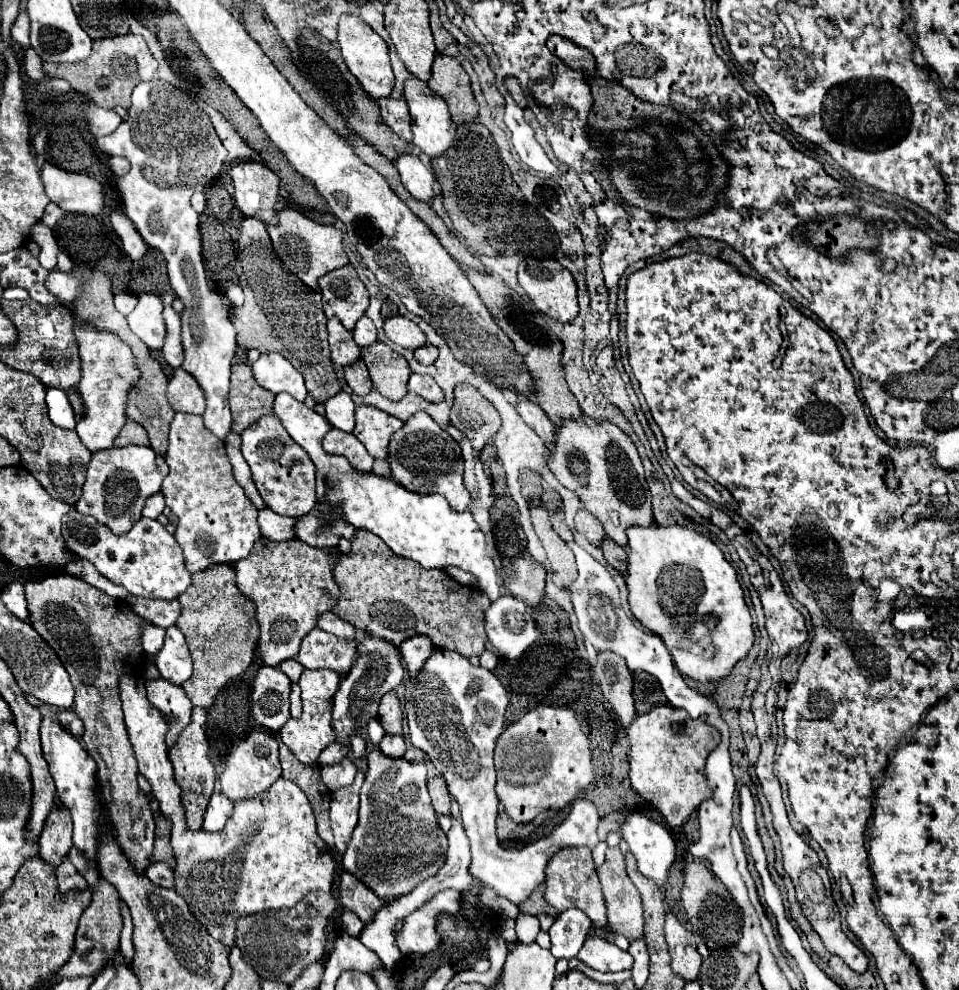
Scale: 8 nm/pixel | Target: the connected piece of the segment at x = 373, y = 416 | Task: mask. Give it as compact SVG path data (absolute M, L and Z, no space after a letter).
M357 407L355 409L355 437L365 445L373 459L387 461L387 447L391 435L403 427L403 421L397 417L373 409L373 407Z

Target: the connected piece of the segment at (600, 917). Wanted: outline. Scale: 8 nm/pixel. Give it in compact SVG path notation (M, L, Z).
M563 847L559 853L555 853L545 869L545 901L555 907L559 913L565 909L577 907L589 915L589 919L599 927L607 927L605 917L605 899L601 893L601 883L595 871L595 863L591 857L591 849L587 847Z

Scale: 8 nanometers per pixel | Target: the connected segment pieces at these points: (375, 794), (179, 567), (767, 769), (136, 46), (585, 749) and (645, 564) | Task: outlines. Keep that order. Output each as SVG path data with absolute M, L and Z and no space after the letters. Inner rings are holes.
M373 749L367 755L369 771L361 787L359 823L351 835L349 847L343 853L343 867L359 881L363 881L379 899L391 901L411 893L421 881L433 877L445 861L447 837L437 823L437 813L427 793L427 767L423 763L409 763L407 759L393 759Z
M71 509L62 519L62 535L75 555L89 559L101 575L123 585L131 595L171 601L191 585L191 575L183 565L183 553L177 539L157 519L143 517L129 533L113 535L107 527L97 525L93 517Z
M759 755L759 761L757 761L757 777L759 777L759 783L763 787L763 793L771 805L771 811L773 811L773 825L775 825L775 831L779 833L781 837L781 845L783 845L783 865L785 865L785 871L787 875L793 879L793 885L797 889L797 899L799 899L799 905L803 909L803 915L809 919L811 927L819 933L819 937L823 939L827 951L839 955L853 971L857 973L865 973L867 967L869 967L869 959L867 955L847 937L847 933L841 929L841 917L839 917L839 911L835 909L835 899L831 895L831 881L829 881L829 875L827 871L821 867L819 863L819 857L817 853L797 835L797 831L791 827L789 823L789 817L787 817L787 811L785 811L785 803L783 803L783 797L781 797L781 783L779 779L775 777L773 773L773 757L761 757Z
M119 35L93 41L93 51L87 61L71 63L71 65L55 65L43 63L43 73L49 77L59 77L71 83L71 87L83 95L87 95L93 103L103 109L115 107L131 107L131 91L141 81L151 81L157 75L157 61L151 55L145 39L141 35Z
M539 705L505 727L497 739L495 767L497 797L505 813L517 823L531 821L545 809L569 805L595 779L589 739L581 731L575 713L567 707L553 705Z
M631 527L627 529L629 547L627 547L627 589L629 605L633 615L653 633L657 633L665 647L669 649L675 667L693 681L709 683L725 679L739 661L743 661L755 641L753 623L749 609L745 605L743 589L737 581L737 573L731 563L723 557L721 549L707 537L685 529L685 527ZM705 617L715 617L715 629L707 629Z

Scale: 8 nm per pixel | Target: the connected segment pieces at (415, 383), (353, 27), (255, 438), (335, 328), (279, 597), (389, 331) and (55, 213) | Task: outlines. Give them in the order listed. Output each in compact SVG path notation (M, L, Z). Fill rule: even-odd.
M411 375L409 377L409 391L417 393L419 397L423 397L431 403L441 403L445 399L441 387L427 375Z
M343 15L339 19L339 47L341 55L349 67L349 71L359 79L363 89L373 97L373 99L383 99L389 97L393 91L393 71L389 63L389 53L387 53L387 43L359 17L353 15Z
M275 415L261 417L241 433L241 439L243 439L241 443L243 457L251 467L253 483L259 495L263 497L265 505L271 511L289 517L301 517L309 513L315 505L315 467L311 465L307 453L303 453L303 449L295 445L293 437L287 435L279 417Z
M335 317L327 321L327 329L329 329L329 345L331 345L333 363L341 367L357 363L361 359L361 347L355 345L353 333L347 331Z
M261 537L251 553L235 563L237 589L257 607L255 619L261 629L259 653L265 665L277 667L281 661L295 657L301 639L317 627L317 619L337 607L341 591L333 577L333 567L339 555L337 547L319 549L303 541L273 543Z
M397 315L397 317L389 317L385 321L385 335L389 341L405 347L405 349L419 349L427 343L425 333L407 317Z
M49 203L49 205L47 205L47 209L45 209L45 213L43 213L41 223L45 223L47 227L53 227L61 217L63 217L63 211L61 211L55 203Z

